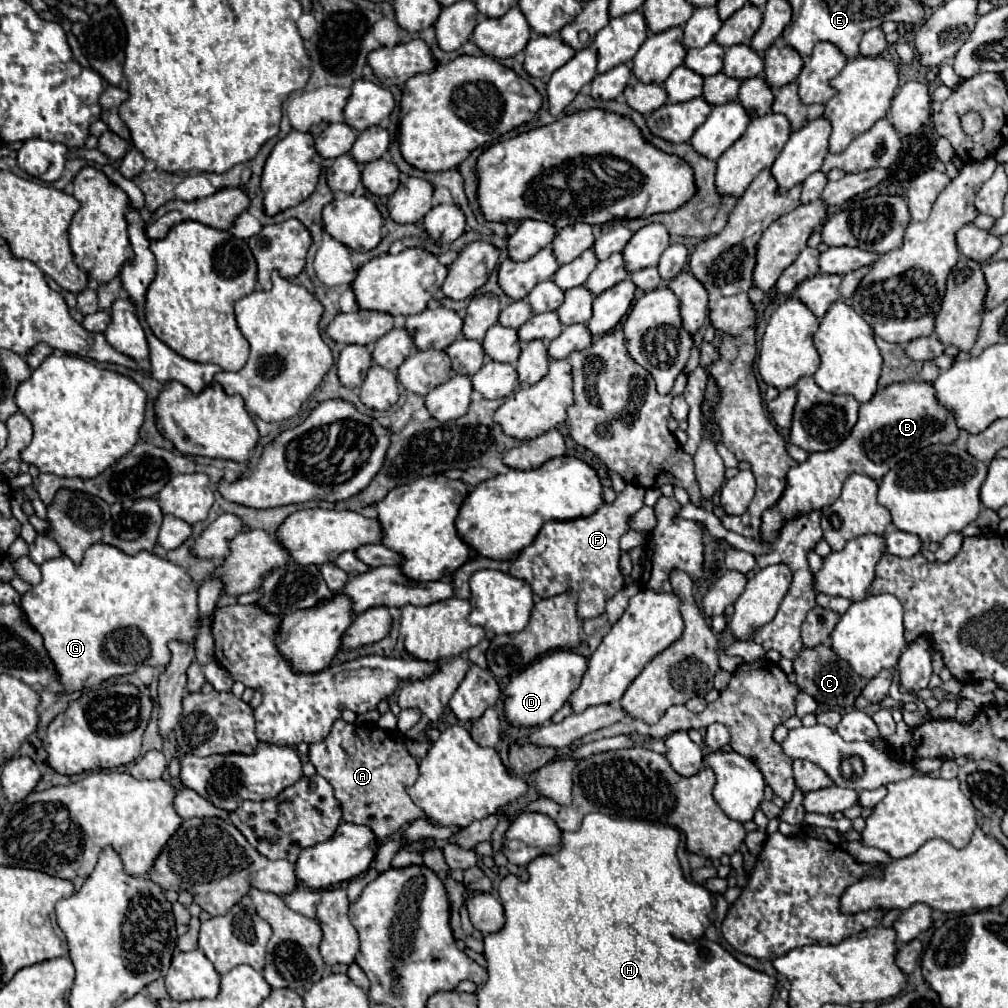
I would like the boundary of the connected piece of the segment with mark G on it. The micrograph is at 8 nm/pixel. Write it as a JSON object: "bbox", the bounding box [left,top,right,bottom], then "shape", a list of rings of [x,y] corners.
{"bbox":[20,544,198,692],"shape":[[[92,544],[86,554],[84,554],[84,560],[80,566],[74,566],[70,558],[66,556],[58,556],[58,558],[52,558],[48,562],[44,562],[40,566],[42,570],[42,582],[32,586],[32,590],[28,590],[26,594],[22,594],[20,598],[20,606],[28,618],[28,622],[42,634],[44,638],[44,646],[50,654],[50,658],[54,660],[56,664],[56,670],[58,670],[58,676],[60,676],[60,682],[66,686],[66,692],[72,692],[72,690],[82,690],[82,688],[90,688],[90,686],[96,686],[112,676],[122,676],[122,674],[130,674],[130,672],[136,672],[140,666],[148,664],[148,666],[166,666],[170,662],[170,650],[168,650],[168,642],[170,640],[182,640],[182,642],[190,642],[194,640],[194,636],[198,634],[198,606],[196,606],[196,586],[192,582],[192,578],[186,574],[186,570],[182,570],[180,566],[172,564],[170,560],[164,560],[160,556],[156,556],[154,552],[140,552],[136,556],[130,556],[126,552],[122,552],[120,548],[116,546],[110,546],[110,544]]]}

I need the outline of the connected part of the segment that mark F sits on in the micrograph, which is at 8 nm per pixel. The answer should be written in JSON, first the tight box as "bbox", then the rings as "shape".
{"bbox":[510,484,646,618],"shape":[[[626,484],[624,492],[616,496],[614,504],[602,504],[602,508],[588,518],[546,522],[534,542],[520,550],[520,554],[510,562],[510,574],[526,580],[532,586],[532,592],[540,598],[576,590],[580,594],[578,618],[598,618],[606,612],[608,600],[624,586],[618,566],[620,538],[630,530],[628,516],[644,506],[644,494],[646,490],[642,486]]]}

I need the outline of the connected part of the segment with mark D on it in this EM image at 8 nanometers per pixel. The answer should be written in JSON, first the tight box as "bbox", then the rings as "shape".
{"bbox":[506,650,588,726],"shape":[[[554,650],[534,660],[526,670],[510,680],[506,688],[506,718],[514,726],[538,726],[546,724],[554,712],[558,712],[580,686],[582,676],[588,668],[588,658],[572,650]]]}

